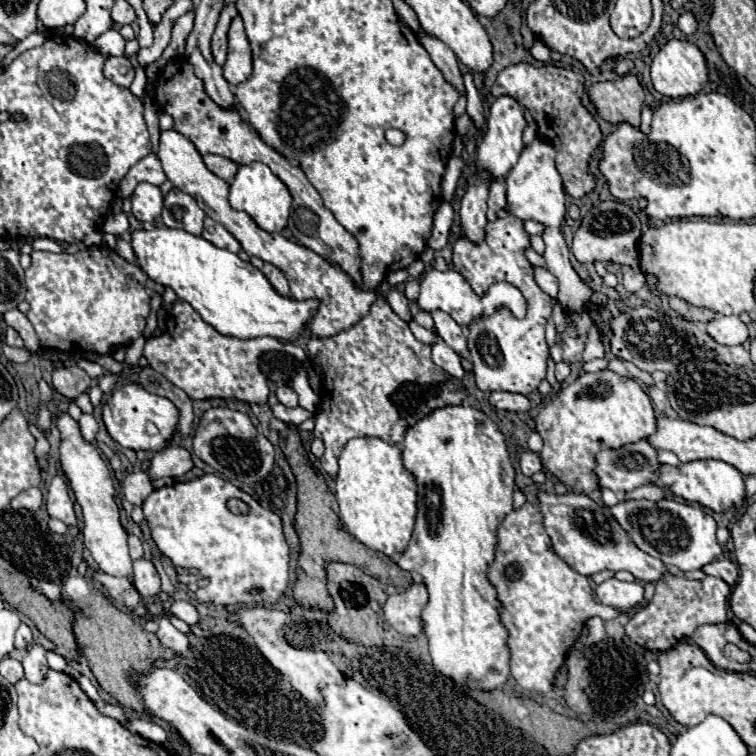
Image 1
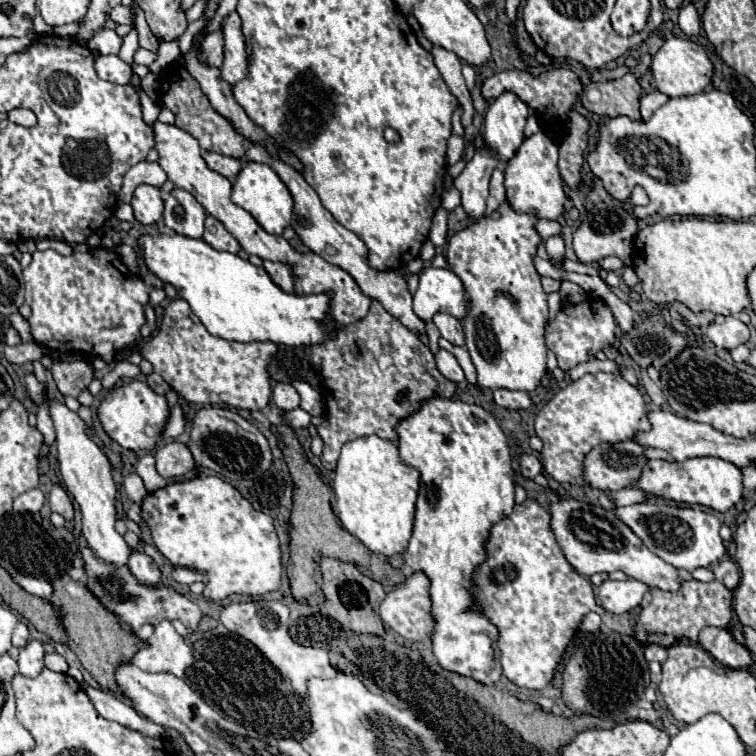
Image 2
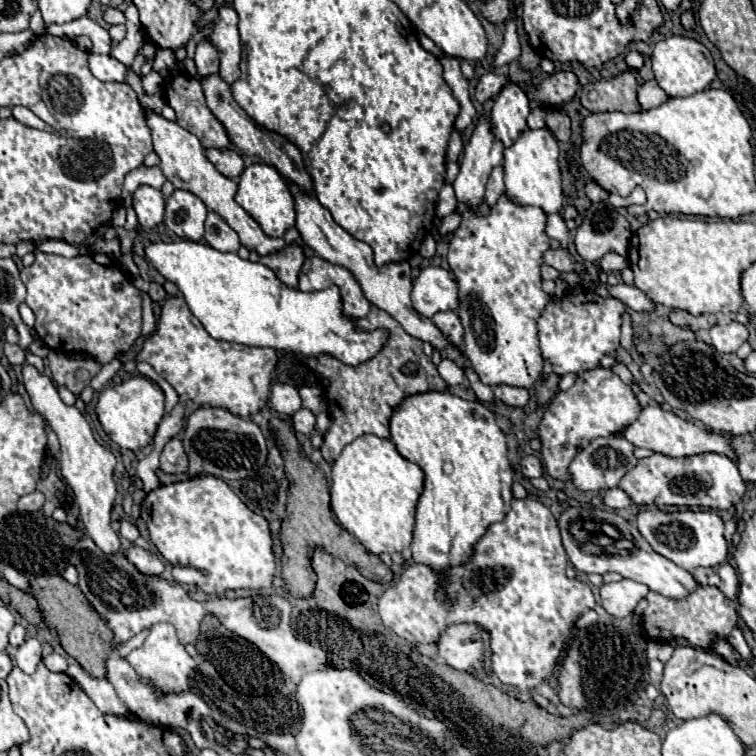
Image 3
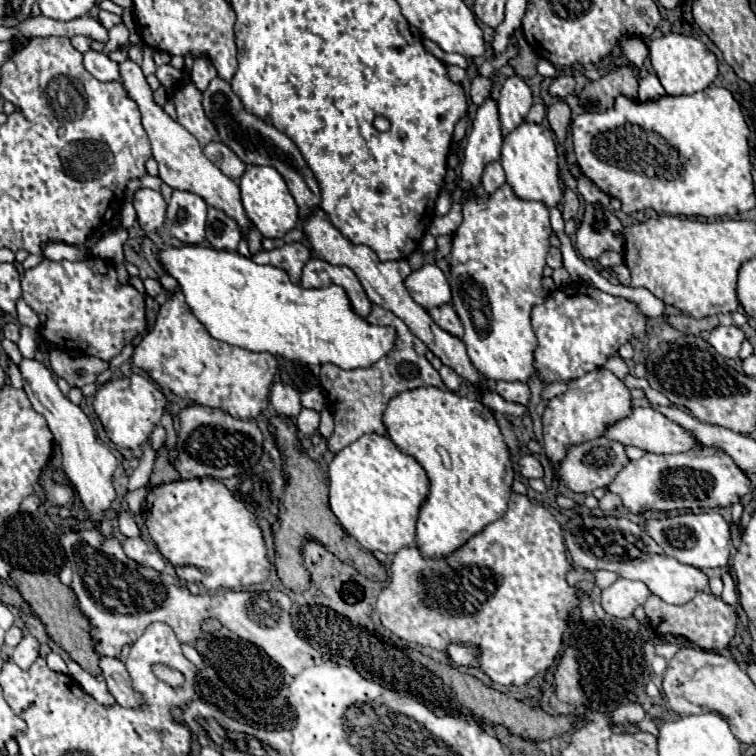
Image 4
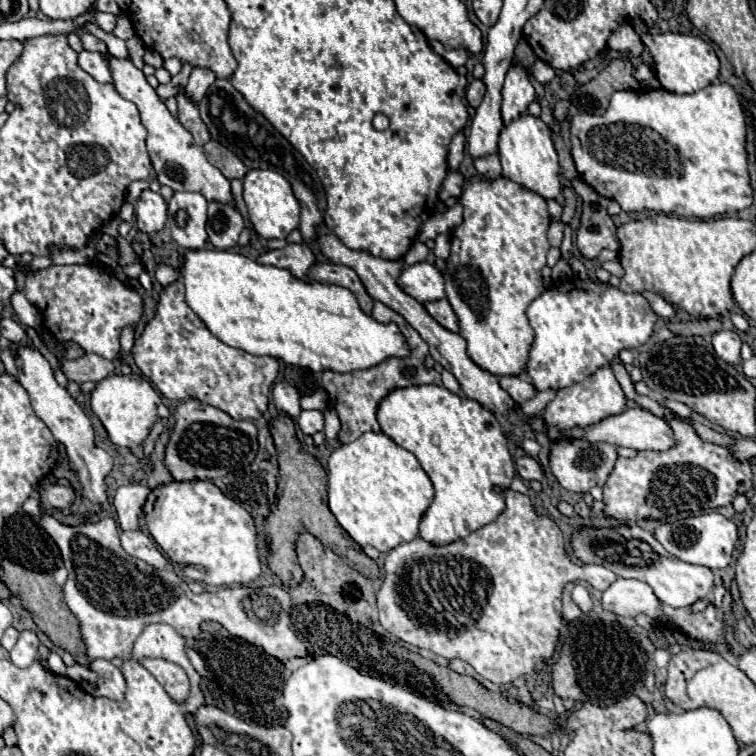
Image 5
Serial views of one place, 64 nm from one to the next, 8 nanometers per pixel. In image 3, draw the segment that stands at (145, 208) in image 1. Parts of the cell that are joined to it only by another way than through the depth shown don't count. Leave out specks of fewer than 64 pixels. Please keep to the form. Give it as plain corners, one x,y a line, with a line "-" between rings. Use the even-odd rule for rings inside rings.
140,186
134,192
134,212
144,230
158,226
164,220
164,196
152,186

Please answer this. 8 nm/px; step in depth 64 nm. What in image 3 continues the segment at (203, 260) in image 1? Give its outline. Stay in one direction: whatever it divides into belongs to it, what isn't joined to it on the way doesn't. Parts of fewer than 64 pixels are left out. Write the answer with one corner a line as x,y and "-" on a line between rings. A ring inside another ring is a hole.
194,240
150,242
144,252
148,262
168,282
178,286
190,312
216,340
268,346
274,350
300,352
304,356
326,352
350,366
370,360
386,344
388,334
384,330
354,330
354,320
342,316
338,288
300,292
280,284
276,274
264,264
242,260
232,252
218,252
212,246

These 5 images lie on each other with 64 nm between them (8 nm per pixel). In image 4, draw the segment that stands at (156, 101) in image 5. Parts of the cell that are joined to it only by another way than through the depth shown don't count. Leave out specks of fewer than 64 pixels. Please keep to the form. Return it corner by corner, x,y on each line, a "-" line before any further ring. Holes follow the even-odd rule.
126,60
120,64
120,74
122,74
122,84
126,88
126,92
136,100
140,112
142,112
142,124
150,136
150,144
152,144
152,156
158,162
158,170
160,170
160,178
164,184
176,188
176,190
186,190
186,192
194,192
198,194
208,206
222,210
224,214
228,214
230,218
236,220
236,224
240,226
242,238
248,238
250,232
250,220
240,204
240,188
238,184
224,176
202,152
198,140
184,128
180,126
176,120
172,120
152,98
152,90
146,84
146,78
140,70
140,66
132,60

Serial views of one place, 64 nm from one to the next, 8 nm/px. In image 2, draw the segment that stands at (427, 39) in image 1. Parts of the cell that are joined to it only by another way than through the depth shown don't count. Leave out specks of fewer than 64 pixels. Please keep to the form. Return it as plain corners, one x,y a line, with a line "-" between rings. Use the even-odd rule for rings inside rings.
432,46
430,54
434,56
434,64
436,68
440,70
444,82
448,84
448,88
452,90
452,94
458,98
458,102
464,106
464,114
462,114
462,126
470,126
472,124
472,116
474,116
474,106
472,106
472,98
470,98
470,92
464,84
464,78
462,78
462,64
460,64
460,58
442,48
442,46

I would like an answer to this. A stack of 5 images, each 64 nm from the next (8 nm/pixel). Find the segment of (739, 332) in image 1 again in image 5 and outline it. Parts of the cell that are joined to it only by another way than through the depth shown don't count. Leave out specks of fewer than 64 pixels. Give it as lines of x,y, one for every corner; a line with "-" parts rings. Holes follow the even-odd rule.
720,330
712,336
712,346
716,350
716,354
726,360
728,364
738,364
740,362
740,346
742,340
738,336
738,332
734,330

